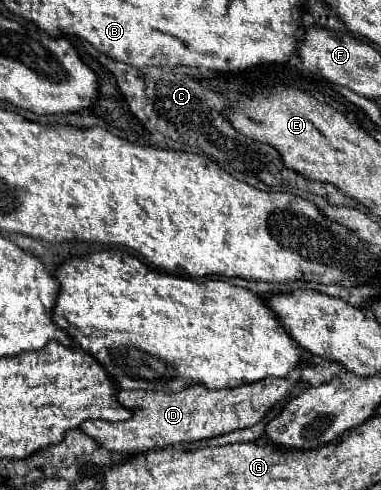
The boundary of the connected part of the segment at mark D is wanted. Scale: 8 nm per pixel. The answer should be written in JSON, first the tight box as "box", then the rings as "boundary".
{"box":[81,377,299,453],"boundary":[[[269,377],[245,387],[237,389],[207,389],[203,385],[187,385],[179,393],[165,391],[119,391],[119,401],[133,409],[133,417],[129,421],[89,421],[81,423],[81,431],[87,431],[89,437],[107,447],[109,451],[127,453],[127,451],[149,451],[155,447],[175,445],[175,443],[191,443],[199,439],[219,437],[237,429],[247,429],[257,425],[279,401],[287,399],[291,389],[299,383],[299,379],[291,377]]]}

